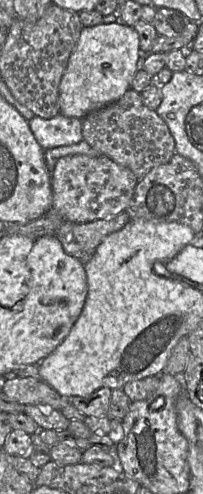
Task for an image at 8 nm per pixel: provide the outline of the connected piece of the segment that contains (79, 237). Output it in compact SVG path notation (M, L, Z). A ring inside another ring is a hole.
M124 211L106 220L97 220L73 225L73 236L81 246L81 252L94 254L96 247L111 233L121 230L130 221Z

